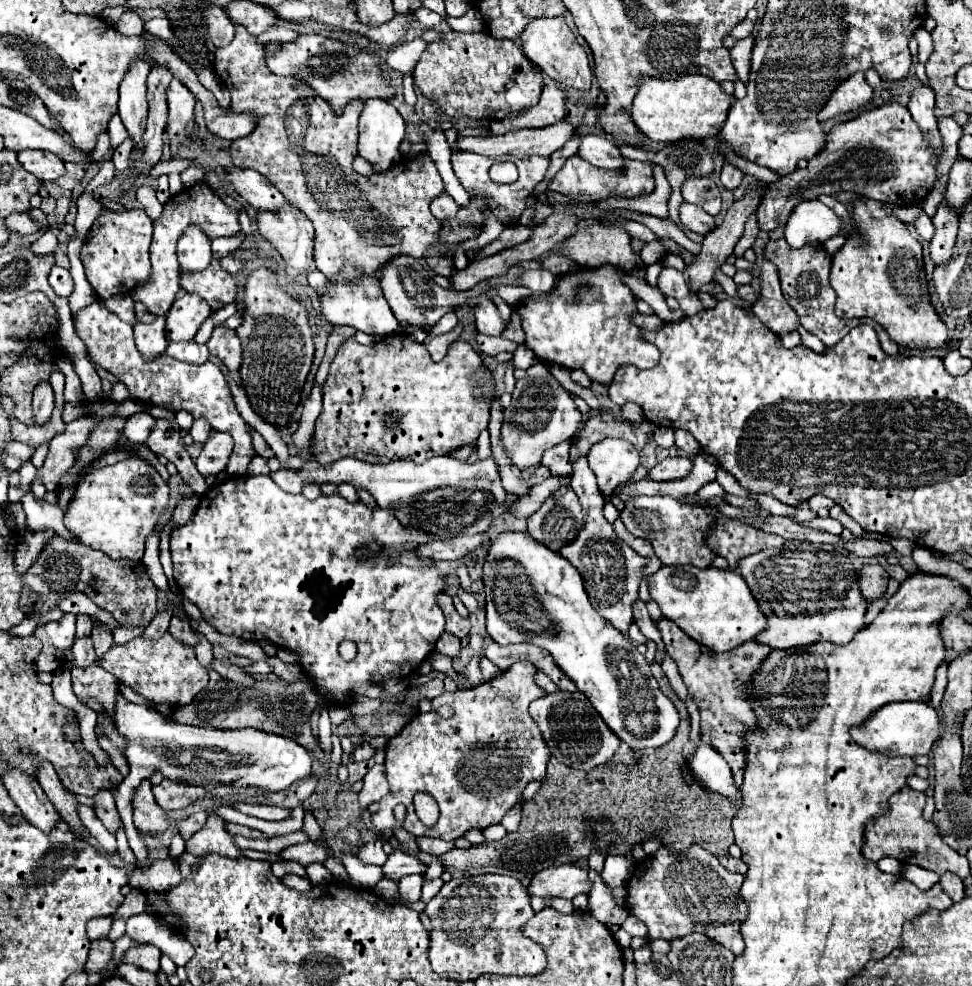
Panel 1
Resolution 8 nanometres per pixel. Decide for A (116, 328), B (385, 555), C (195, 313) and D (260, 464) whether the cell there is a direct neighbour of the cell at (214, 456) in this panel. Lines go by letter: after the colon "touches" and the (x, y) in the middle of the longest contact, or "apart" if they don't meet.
A: touches (231, 450)
B: touches (224, 479)
C: apart
D: apart

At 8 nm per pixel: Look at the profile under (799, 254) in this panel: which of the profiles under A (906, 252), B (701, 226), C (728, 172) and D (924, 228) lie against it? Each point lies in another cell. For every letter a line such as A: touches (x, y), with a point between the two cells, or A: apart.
A: touches (835, 293)
B: apart
C: apart
D: apart

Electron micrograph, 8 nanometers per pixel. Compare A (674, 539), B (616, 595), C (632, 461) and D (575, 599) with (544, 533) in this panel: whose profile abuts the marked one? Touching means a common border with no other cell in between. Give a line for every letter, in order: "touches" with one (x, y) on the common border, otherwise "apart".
A: apart
B: touches (582, 516)
C: apart
D: touches (541, 544)

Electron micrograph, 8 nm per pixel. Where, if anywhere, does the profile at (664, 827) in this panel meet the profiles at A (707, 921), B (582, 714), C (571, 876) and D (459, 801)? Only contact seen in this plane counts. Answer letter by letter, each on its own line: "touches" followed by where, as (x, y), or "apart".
A: touches (707, 851)
B: touches (582, 769)
C: touches (554, 865)
D: touches (546, 767)

